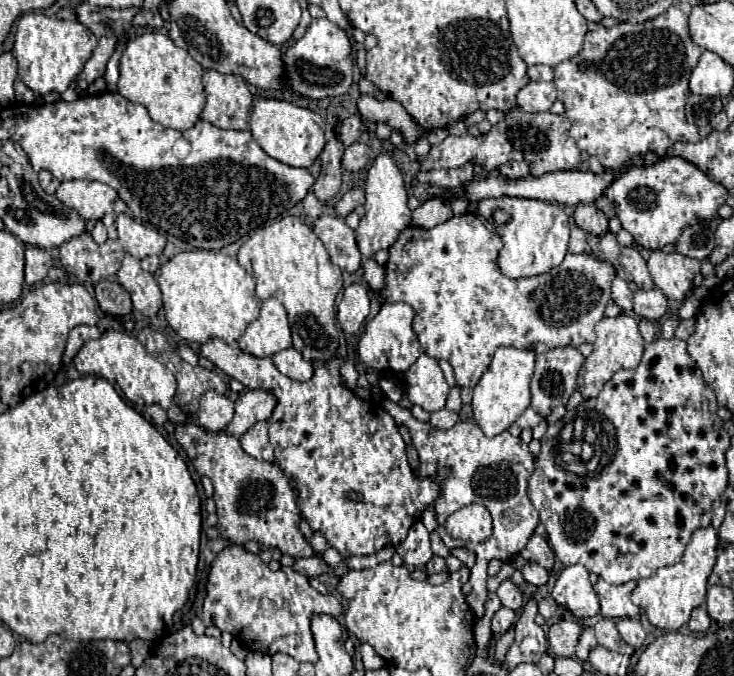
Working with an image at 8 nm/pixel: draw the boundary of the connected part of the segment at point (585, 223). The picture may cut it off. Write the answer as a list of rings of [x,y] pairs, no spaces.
[[[594,203],[590,205],[578,205],[574,209],[574,221],[580,229],[592,235],[604,235],[608,233],[608,219],[600,209],[596,209]]]

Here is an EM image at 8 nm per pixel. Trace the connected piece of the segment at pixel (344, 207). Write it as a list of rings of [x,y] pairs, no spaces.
[[[352,189],[348,191],[338,203],[336,203],[336,213],[340,217],[346,217],[350,211],[354,211],[354,207],[365,203],[365,193],[362,189]]]

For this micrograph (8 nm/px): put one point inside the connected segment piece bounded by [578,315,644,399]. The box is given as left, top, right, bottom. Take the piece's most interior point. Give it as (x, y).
(619, 345)

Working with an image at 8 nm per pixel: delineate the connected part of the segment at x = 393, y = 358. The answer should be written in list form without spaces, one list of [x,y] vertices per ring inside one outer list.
[[[384,303],[380,307],[378,315],[366,323],[366,331],[360,337],[358,353],[360,353],[362,361],[376,371],[392,369],[396,373],[404,373],[420,357],[420,343],[414,333],[412,321],[414,321],[414,309],[410,305]]]

